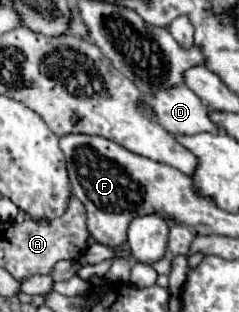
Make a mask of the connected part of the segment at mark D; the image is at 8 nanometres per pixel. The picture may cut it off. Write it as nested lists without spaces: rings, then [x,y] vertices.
[[[179,85],[175,89],[163,89],[153,95],[145,95],[145,103],[155,109],[159,123],[173,135],[197,135],[203,131],[219,133],[219,127],[209,117],[209,107],[185,85]]]

